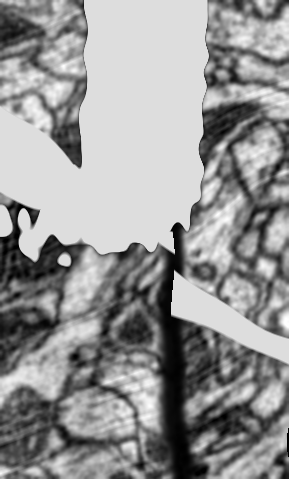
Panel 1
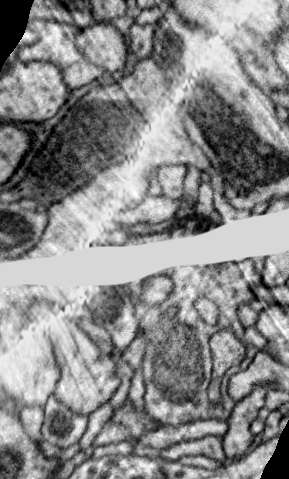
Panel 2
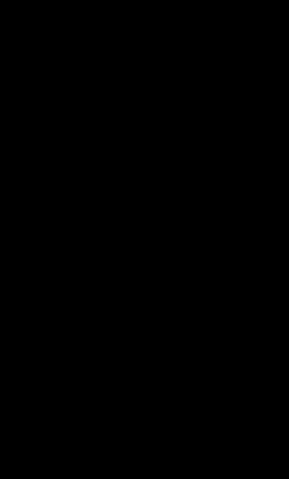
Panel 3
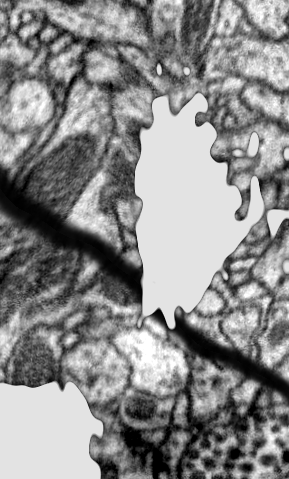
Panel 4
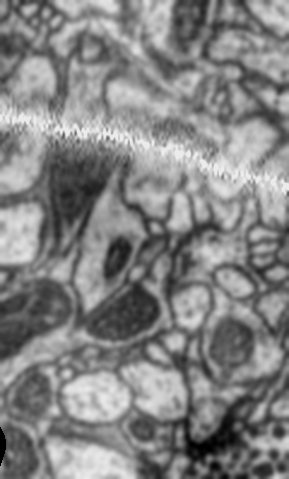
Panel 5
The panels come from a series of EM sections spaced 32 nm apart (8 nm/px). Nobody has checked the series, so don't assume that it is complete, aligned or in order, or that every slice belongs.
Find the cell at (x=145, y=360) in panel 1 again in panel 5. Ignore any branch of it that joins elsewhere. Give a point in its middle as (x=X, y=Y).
(x=152, y=348)

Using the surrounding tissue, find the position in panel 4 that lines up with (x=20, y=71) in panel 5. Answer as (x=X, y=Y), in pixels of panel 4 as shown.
(x=12, y=97)

